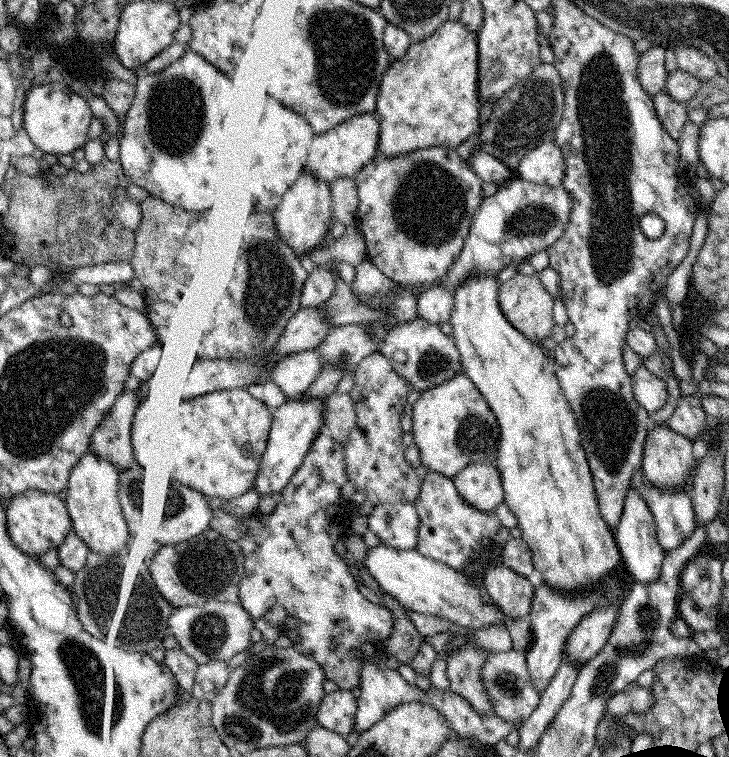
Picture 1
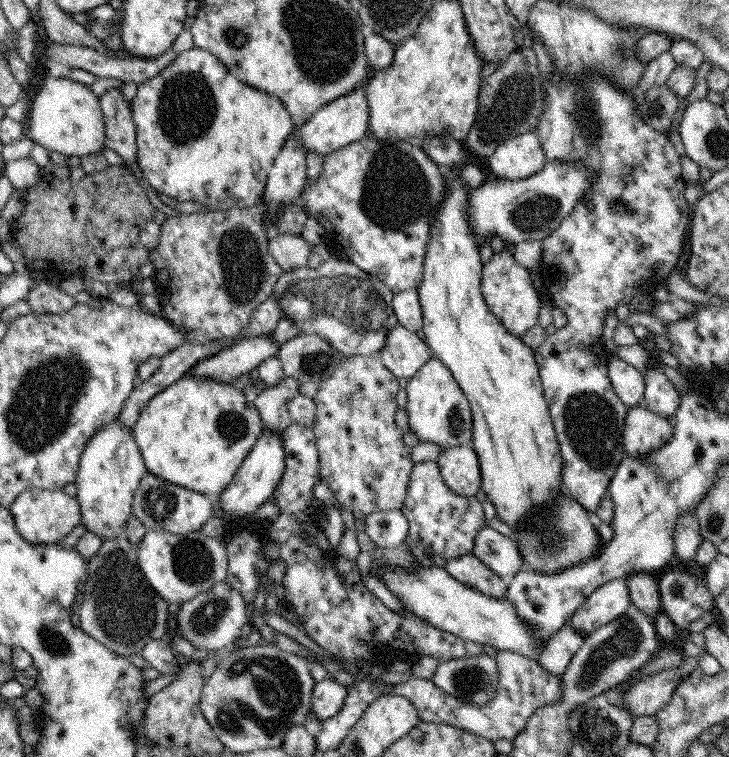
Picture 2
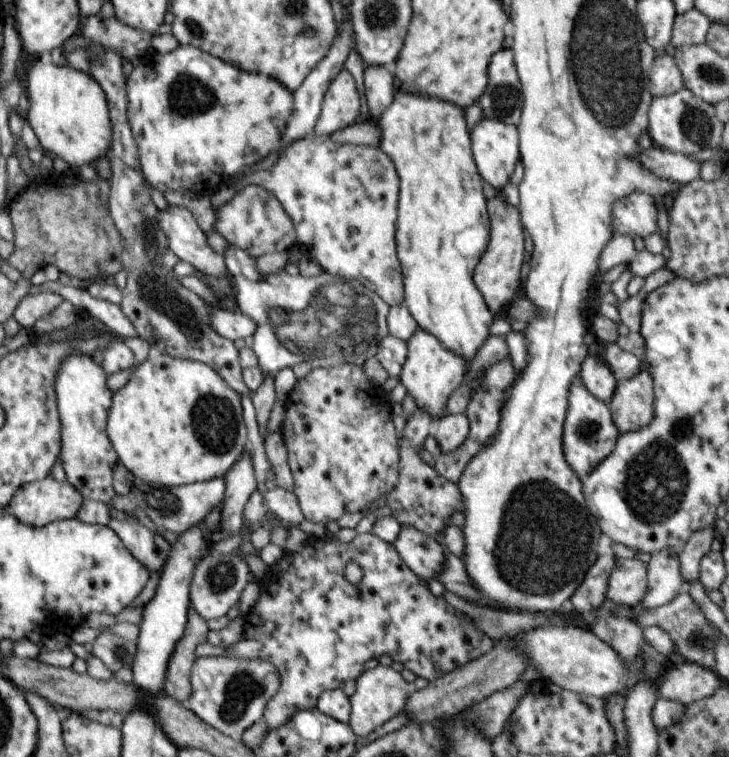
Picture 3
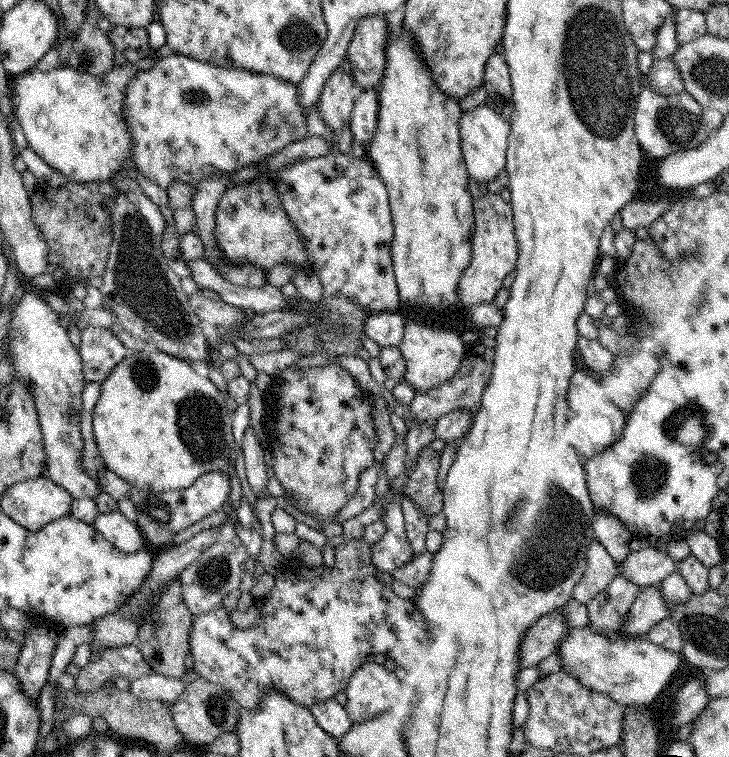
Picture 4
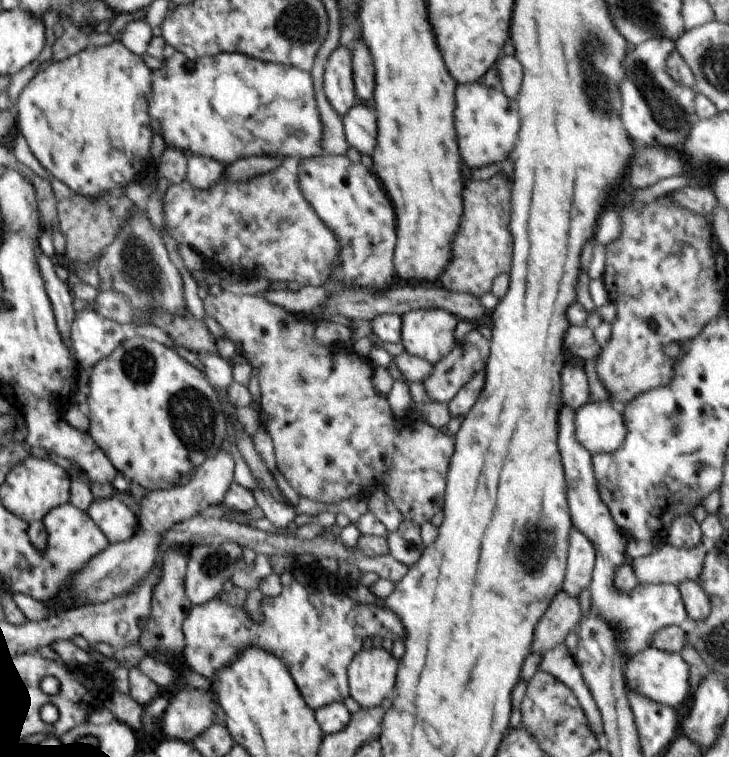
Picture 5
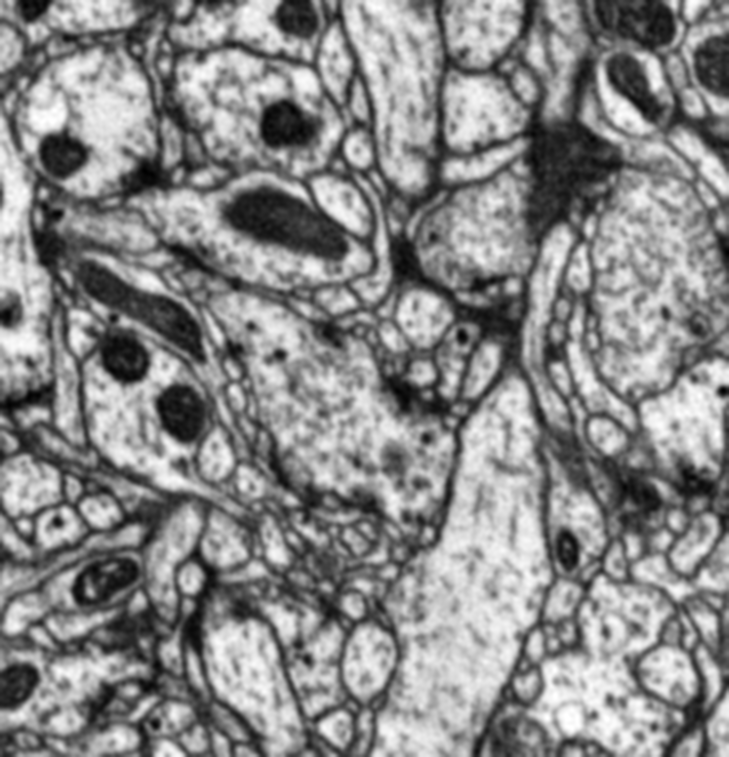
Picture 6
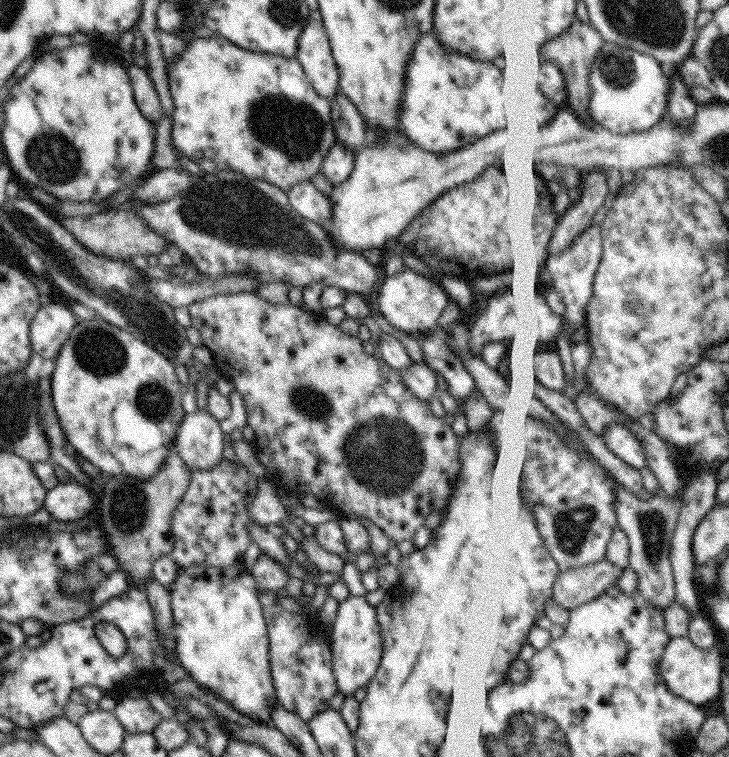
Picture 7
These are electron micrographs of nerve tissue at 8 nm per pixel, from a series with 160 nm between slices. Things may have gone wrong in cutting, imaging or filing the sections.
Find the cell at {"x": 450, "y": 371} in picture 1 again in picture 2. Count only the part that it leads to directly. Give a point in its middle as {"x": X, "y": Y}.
{"x": 404, "y": 353}

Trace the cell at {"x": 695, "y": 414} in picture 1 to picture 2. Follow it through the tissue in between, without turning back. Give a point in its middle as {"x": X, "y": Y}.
{"x": 662, "y": 398}

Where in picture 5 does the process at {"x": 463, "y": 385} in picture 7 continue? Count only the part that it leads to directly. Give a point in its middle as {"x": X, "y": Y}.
{"x": 456, "y": 370}

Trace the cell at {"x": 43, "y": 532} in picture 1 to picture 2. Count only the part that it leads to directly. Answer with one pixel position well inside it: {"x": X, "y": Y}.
{"x": 43, "y": 517}

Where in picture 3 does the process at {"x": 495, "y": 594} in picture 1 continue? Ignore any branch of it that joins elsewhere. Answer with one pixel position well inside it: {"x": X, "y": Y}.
{"x": 422, "y": 553}

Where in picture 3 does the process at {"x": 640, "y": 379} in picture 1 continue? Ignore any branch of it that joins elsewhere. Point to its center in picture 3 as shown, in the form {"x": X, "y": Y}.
{"x": 600, "y": 381}

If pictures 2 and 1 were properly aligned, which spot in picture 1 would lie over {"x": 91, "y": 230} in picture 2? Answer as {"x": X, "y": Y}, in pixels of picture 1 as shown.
{"x": 76, "y": 227}

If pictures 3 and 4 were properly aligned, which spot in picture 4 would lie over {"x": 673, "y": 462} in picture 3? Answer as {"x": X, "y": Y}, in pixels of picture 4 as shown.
{"x": 677, "y": 456}

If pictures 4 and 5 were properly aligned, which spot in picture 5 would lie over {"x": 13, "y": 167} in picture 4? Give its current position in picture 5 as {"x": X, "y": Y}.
{"x": 17, "y": 161}

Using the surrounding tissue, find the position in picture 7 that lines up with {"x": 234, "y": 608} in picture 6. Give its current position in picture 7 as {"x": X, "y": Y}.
{"x": 224, "y": 607}

